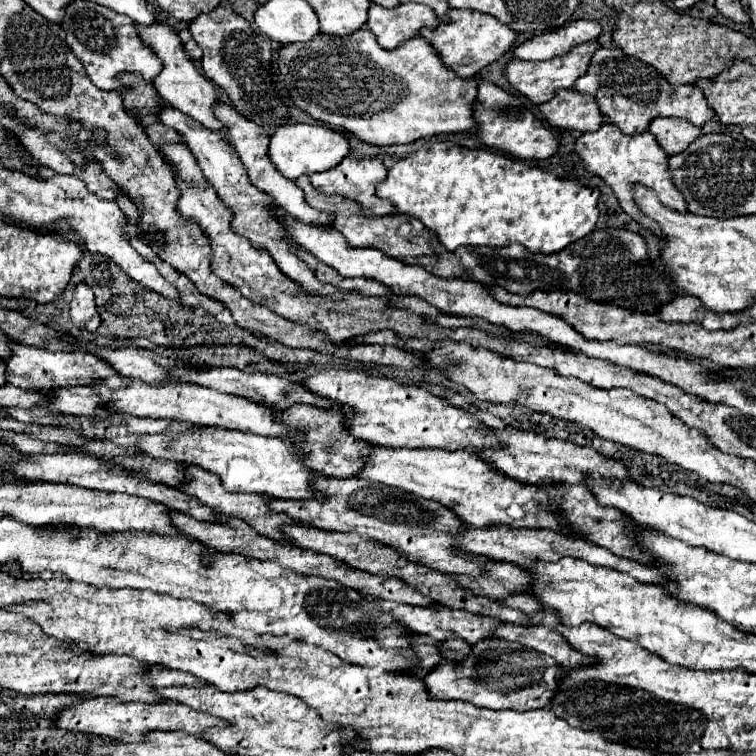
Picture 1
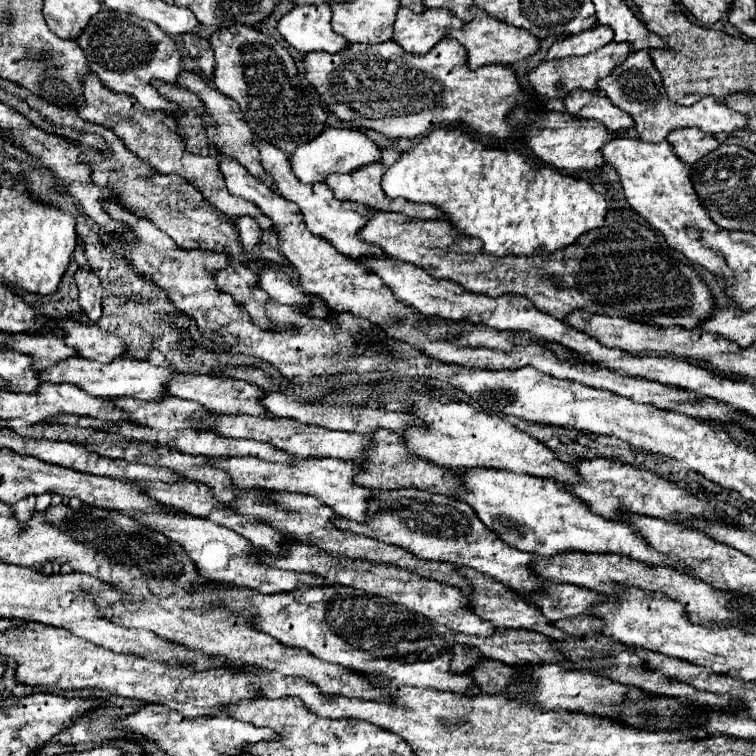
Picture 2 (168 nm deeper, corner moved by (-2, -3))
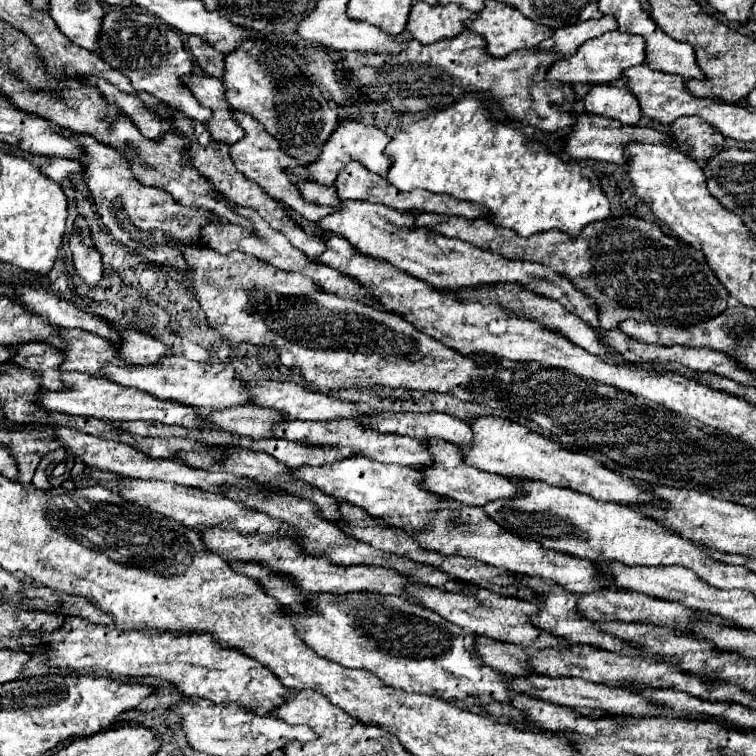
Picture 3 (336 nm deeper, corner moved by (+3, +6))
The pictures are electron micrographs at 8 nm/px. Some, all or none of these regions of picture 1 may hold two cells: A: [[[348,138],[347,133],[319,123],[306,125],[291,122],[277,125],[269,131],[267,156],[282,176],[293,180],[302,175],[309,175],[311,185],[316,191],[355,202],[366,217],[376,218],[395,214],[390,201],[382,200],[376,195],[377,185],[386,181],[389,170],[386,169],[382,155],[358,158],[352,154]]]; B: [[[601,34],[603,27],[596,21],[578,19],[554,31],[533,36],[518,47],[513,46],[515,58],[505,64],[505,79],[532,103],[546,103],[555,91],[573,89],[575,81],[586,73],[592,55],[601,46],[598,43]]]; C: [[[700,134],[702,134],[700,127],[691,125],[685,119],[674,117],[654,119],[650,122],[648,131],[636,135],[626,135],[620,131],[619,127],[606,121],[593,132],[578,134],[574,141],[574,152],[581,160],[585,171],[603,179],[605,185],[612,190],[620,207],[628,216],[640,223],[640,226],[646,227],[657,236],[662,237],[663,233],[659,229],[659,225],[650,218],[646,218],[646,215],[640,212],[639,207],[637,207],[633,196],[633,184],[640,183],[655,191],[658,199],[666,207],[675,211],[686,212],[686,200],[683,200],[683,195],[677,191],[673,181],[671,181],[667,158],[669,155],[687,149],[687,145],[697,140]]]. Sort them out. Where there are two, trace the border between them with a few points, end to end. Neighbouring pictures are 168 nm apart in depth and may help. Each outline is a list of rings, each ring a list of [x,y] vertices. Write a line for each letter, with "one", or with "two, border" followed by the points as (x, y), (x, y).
A: two, border (351, 153), (330, 168), (314, 172), (309, 176)
B: two, border (597, 40), (576, 44), (566, 52), (543, 60), (515, 58)
C: two, border (648, 130), (656, 143), (668, 156)

